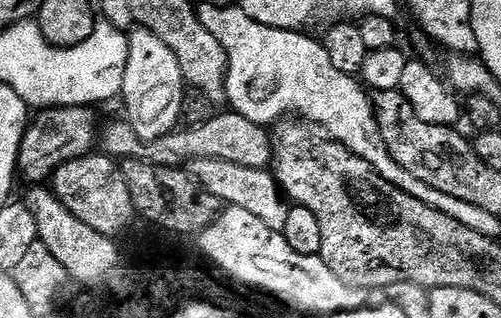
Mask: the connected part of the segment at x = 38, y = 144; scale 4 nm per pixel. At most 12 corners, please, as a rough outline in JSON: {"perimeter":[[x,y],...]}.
{"perimeter":[[48,107],[30,120],[18,174],[43,185],[92,154],[91,107]]}

